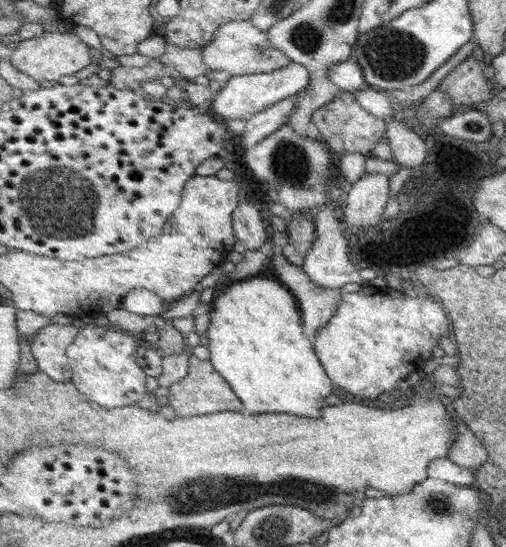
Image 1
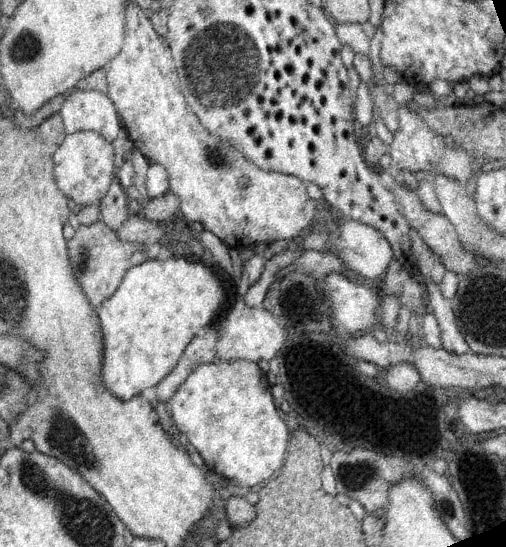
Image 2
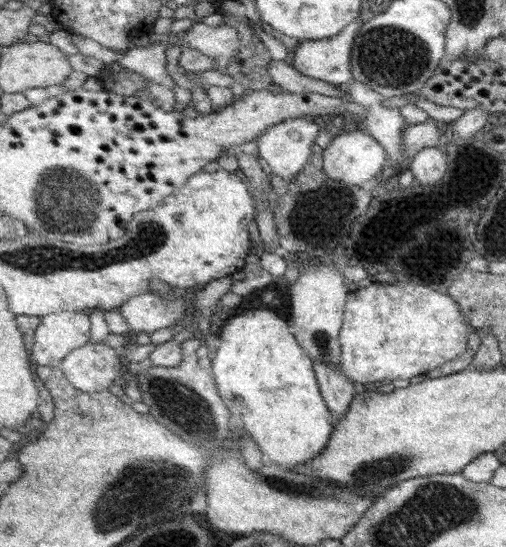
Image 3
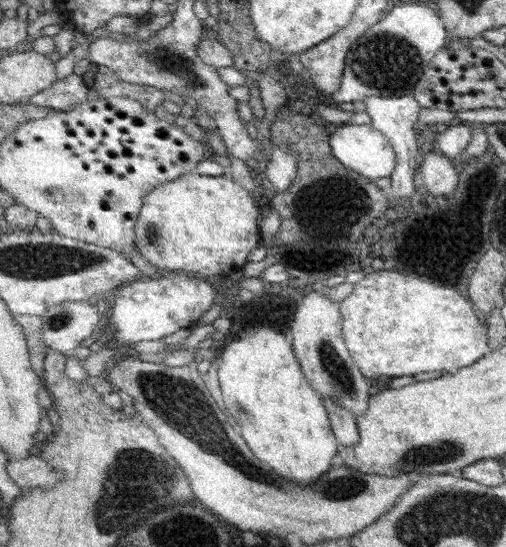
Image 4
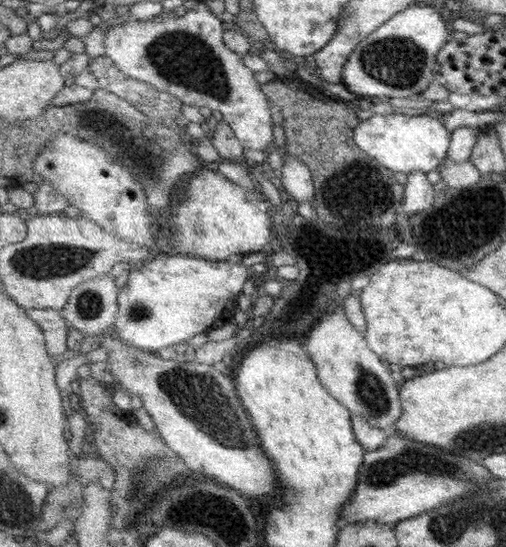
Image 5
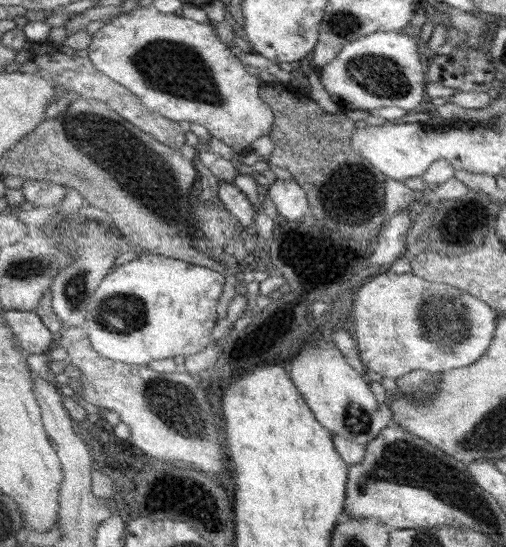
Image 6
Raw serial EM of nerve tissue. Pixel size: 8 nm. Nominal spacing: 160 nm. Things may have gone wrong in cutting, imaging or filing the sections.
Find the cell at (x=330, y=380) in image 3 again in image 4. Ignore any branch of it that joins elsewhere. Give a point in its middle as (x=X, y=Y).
(x=345, y=424)

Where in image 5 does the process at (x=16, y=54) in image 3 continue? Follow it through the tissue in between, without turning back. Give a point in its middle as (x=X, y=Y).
(x=23, y=91)

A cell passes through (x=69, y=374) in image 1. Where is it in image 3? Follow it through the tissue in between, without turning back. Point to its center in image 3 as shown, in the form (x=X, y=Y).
(x=59, y=334)

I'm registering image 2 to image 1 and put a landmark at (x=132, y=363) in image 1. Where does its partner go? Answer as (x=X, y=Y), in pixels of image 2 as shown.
(x=102, y=195)

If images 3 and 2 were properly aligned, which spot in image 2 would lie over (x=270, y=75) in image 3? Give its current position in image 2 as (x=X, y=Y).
(x=421, y=207)

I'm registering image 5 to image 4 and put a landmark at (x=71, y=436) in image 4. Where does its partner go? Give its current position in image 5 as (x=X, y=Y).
(x=90, y=432)

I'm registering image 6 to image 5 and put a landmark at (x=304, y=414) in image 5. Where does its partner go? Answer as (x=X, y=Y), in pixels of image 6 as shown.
(x=285, y=421)

